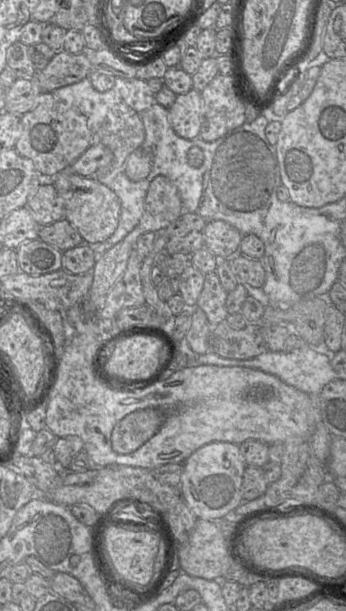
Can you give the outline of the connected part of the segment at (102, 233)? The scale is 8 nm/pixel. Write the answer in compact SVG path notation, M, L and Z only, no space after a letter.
M71 170L58 173L53 184L62 200L64 218L79 232L84 243L102 243L114 233L120 217L120 201L114 191L93 176L81 176Z

